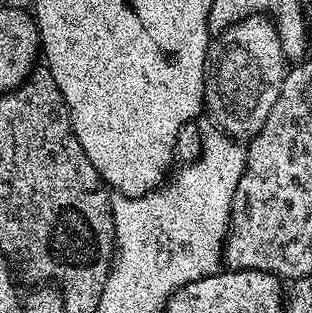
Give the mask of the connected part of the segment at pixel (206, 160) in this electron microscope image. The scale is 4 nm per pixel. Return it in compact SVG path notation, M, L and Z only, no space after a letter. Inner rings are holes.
M216 132L199 141L197 160L193 164L186 165L160 187L145 196L111 197L116 247L109 276L194 276L198 279L221 271L234 190L244 173L248 154L243 143Z

